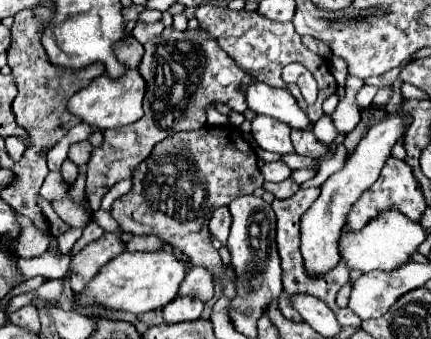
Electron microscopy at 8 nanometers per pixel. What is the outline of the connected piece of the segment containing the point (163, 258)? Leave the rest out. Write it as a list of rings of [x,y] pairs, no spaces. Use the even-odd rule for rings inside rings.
[[[135,251],[135,253],[121,253],[111,263],[107,263],[99,275],[81,291],[75,301],[89,305],[89,303],[103,303],[111,309],[123,309],[131,313],[145,313],[151,309],[159,309],[167,305],[171,299],[177,297],[177,289],[187,275],[191,265],[187,261],[179,261],[175,253],[167,251]]]

